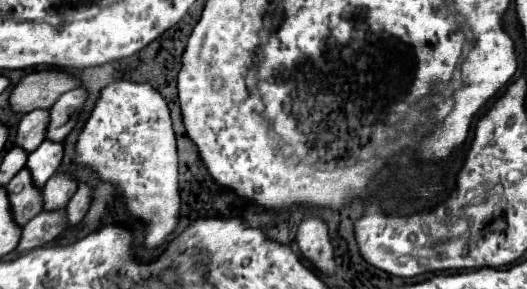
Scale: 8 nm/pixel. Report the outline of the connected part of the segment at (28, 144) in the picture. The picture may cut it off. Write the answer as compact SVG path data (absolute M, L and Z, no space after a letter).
M36 109L36 111L26 113L18 125L16 145L32 153L32 149L36 149L40 141L46 139L46 129L48 129L48 111L46 109Z

